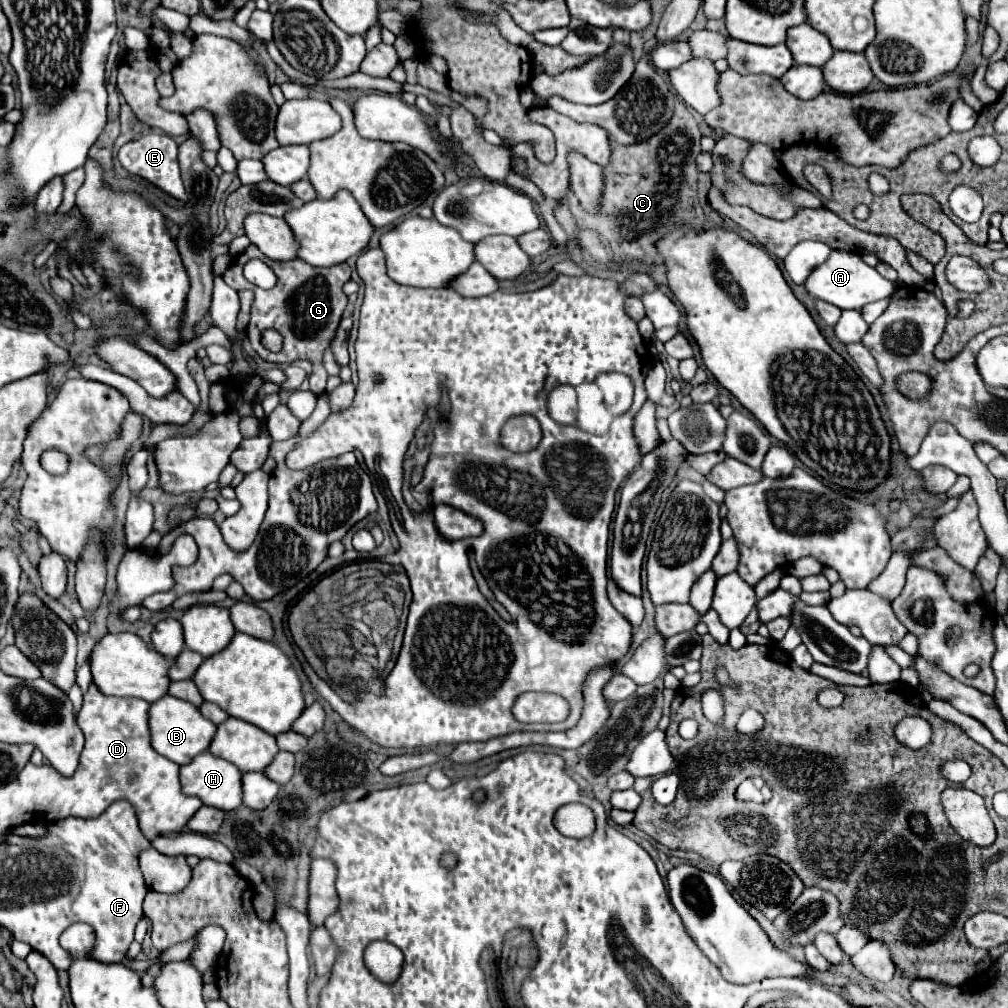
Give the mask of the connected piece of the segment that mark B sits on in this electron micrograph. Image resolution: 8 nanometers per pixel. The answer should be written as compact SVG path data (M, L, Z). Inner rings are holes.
M165 695L159 701L151 703L149 707L149 733L151 733L151 747L161 753L163 757L175 761L177 765L185 765L189 763L195 755L203 753L213 735L215 735L215 725L205 719L199 709L187 701L181 701L177 697Z

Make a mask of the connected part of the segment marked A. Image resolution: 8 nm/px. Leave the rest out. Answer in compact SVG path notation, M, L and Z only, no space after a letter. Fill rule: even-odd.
M835 251L805 281L805 289L813 299L831 303L831 305L835 305L835 307L839 307L843 311L845 309L861 309L867 303L885 299L887 295L893 293L893 287L897 287L897 283L887 281L873 267L865 265L859 255L853 255L853 253L847 253L847 251Z

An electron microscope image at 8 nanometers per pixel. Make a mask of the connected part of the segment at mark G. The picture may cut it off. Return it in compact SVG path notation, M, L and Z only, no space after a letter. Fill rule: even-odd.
M249 245L239 257L233 259L231 267L223 275L225 283L237 291L251 289L255 299L251 305L251 321L247 325L247 337L251 345L259 353L261 359L273 363L291 363L295 359L307 359L317 369L317 389L311 389L315 395L325 393L327 371L323 367L323 351L329 347L331 339L335 337L335 329L341 321L341 313L347 307L347 295L343 293L343 285L351 279L351 267L347 263L339 263L335 267L313 267L301 259L291 261L269 261L257 245ZM259 257L269 267L273 267L277 275L277 285L273 289L261 289L257 285L249 285L243 277L243 267L249 259ZM265 329L275 329L283 337L283 349L273 353L261 343L261 335Z

